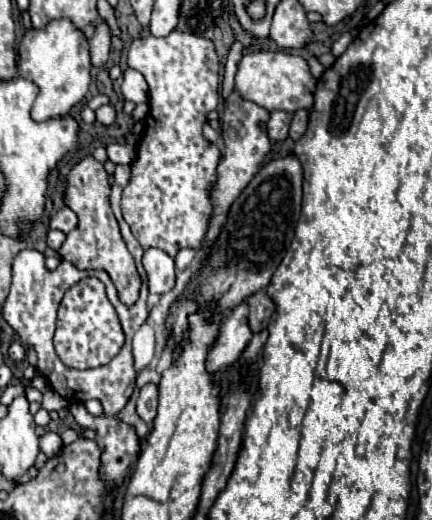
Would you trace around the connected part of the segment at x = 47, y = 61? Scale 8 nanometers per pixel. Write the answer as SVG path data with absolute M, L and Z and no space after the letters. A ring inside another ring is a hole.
M67 19L51 21L43 31L31 29L25 33L17 47L17 75L33 81L39 87L39 95L33 103L31 117L35 121L49 121L51 117L65 117L75 103L79 103L89 89L89 43L83 33Z

